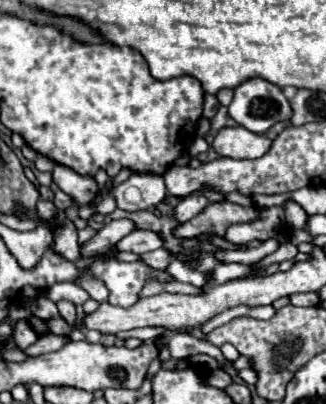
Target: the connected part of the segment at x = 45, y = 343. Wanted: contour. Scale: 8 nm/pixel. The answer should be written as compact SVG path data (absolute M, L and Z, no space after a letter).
M46 334L40 336L28 350L24 350L28 356L40 356L40 354L48 354L48 352L56 352L58 348L62 348L64 344L72 342L70 336L54 336L54 334Z

